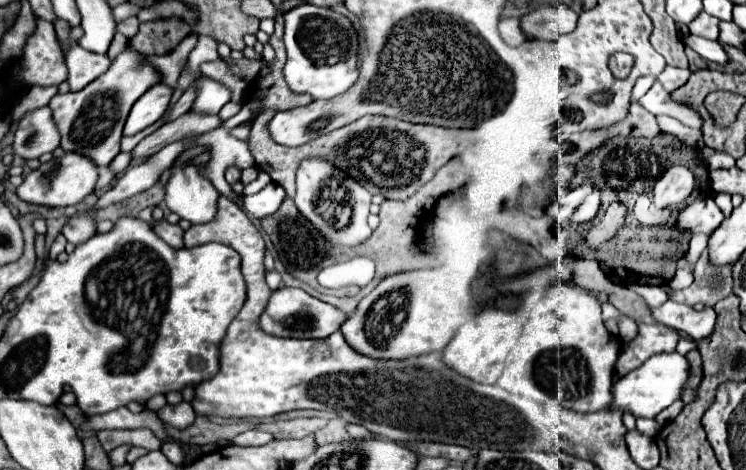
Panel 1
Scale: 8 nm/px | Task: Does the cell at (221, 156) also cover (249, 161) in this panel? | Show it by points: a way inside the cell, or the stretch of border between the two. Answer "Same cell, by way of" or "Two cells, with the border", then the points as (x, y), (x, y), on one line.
Same cell, by way of (235, 150)

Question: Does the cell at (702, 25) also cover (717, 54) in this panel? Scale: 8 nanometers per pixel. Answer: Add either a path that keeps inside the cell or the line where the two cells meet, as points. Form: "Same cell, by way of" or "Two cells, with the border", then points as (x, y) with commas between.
Two cells, with the border (690, 35), (701, 36), (707, 38), (708, 40), (717, 40)

